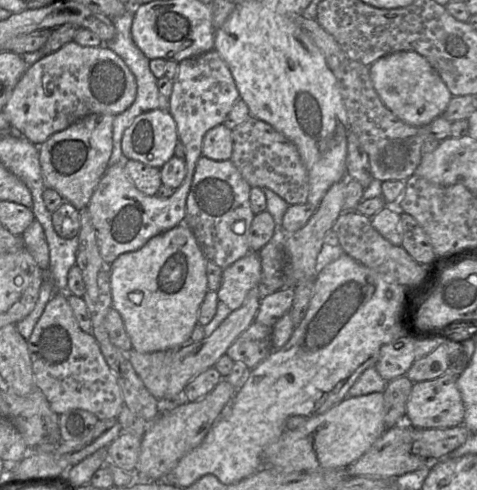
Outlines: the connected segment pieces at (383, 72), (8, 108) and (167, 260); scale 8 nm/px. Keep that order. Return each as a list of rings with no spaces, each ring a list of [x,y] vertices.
[[[400,51],[383,56],[369,66],[369,72],[383,104],[411,126],[424,126],[441,116],[453,96],[438,72],[416,51]]]
[[[71,41],[57,51],[28,65],[2,112],[6,115],[13,131],[19,131],[18,134],[39,147],[54,133],[65,130],[87,115],[109,114],[116,116],[122,113],[131,106],[136,93],[135,76],[123,59],[107,44],[89,47]]]
[[[181,223],[178,226],[152,237],[144,246],[136,251],[126,252],[117,257],[117,259],[111,264],[110,272],[110,287],[112,294],[112,307],[120,314],[126,332],[130,338],[132,348],[139,353],[152,353],[165,350],[176,350],[181,346],[190,342],[190,337],[194,327],[198,324],[198,313],[200,306],[204,300],[204,297],[208,291],[207,275],[206,275],[207,259],[204,257],[194,234],[187,227],[185,223]]]

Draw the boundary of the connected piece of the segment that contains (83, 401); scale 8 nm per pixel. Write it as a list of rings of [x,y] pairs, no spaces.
[[[57,292],[51,298],[27,341],[35,386],[45,395],[56,414],[60,416],[70,410],[82,409],[94,414],[99,421],[117,419],[124,406],[120,387],[94,336],[81,330],[69,305],[67,293]]]

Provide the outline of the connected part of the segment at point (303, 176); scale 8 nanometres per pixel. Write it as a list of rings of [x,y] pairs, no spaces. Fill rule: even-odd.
[[[253,116],[232,130],[233,151],[230,160],[250,187],[268,188],[289,205],[308,200],[308,173],[296,146],[271,125]]]

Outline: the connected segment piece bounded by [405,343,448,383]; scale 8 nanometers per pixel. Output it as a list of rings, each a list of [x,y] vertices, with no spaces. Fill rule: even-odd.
[[[446,343],[439,345],[433,352],[417,358],[405,374],[413,383],[433,380],[448,371],[448,352]]]

